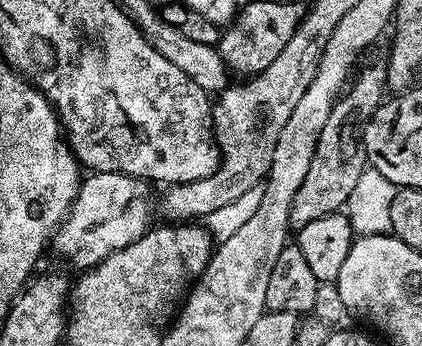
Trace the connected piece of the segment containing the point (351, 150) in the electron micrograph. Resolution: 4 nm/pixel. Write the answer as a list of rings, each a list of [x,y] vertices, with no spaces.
[[[383,61],[366,62],[359,67],[355,81],[332,105],[330,120],[326,120],[326,125],[318,136],[318,144],[314,148],[314,160],[310,160],[310,168],[302,180],[301,187],[298,188],[297,195],[294,196],[294,204],[290,204],[288,225],[293,231],[299,232],[302,228],[306,228],[306,224],[322,220],[322,216],[343,211],[348,205],[350,192],[354,192],[358,184],[358,176],[362,176],[362,172],[368,166],[364,147],[364,126],[370,120],[370,116],[374,116],[374,112],[385,97],[386,65]]]

